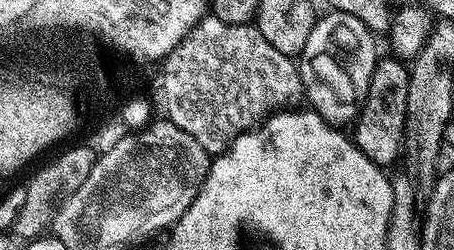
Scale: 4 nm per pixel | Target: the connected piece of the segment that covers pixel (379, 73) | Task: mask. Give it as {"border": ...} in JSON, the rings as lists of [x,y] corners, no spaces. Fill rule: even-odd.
{"border":[[[396,56],[382,57],[373,69],[369,91],[361,105],[351,137],[359,149],[377,166],[389,168],[402,157],[405,149],[405,121],[407,120],[407,90],[410,67]]]}

